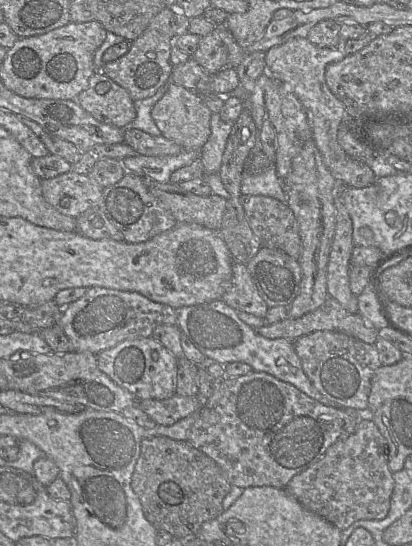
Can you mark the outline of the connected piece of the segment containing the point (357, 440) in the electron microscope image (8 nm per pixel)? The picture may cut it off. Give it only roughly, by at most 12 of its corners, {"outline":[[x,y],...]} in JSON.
{"outline":[[361,419],[285,490],[340,530],[384,519],[386,439]]}

